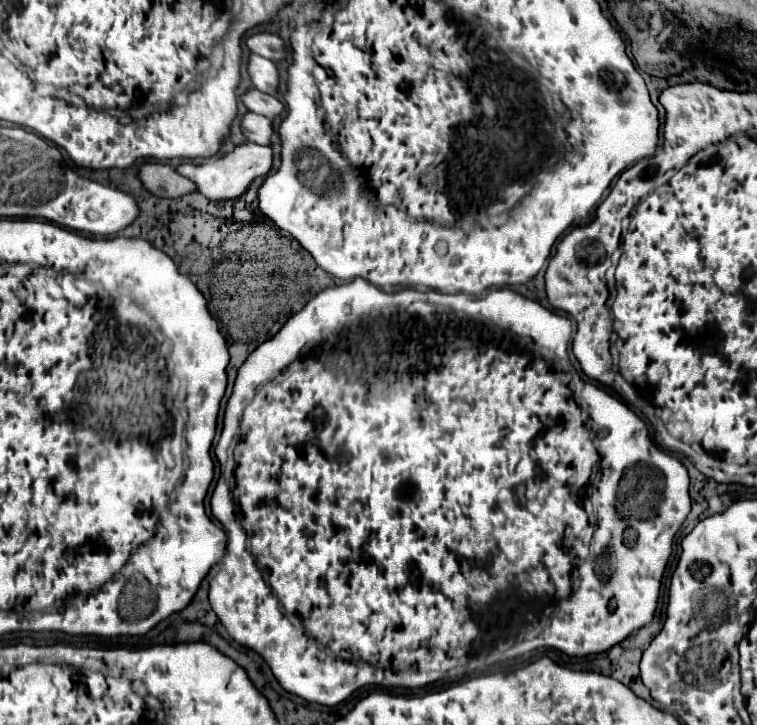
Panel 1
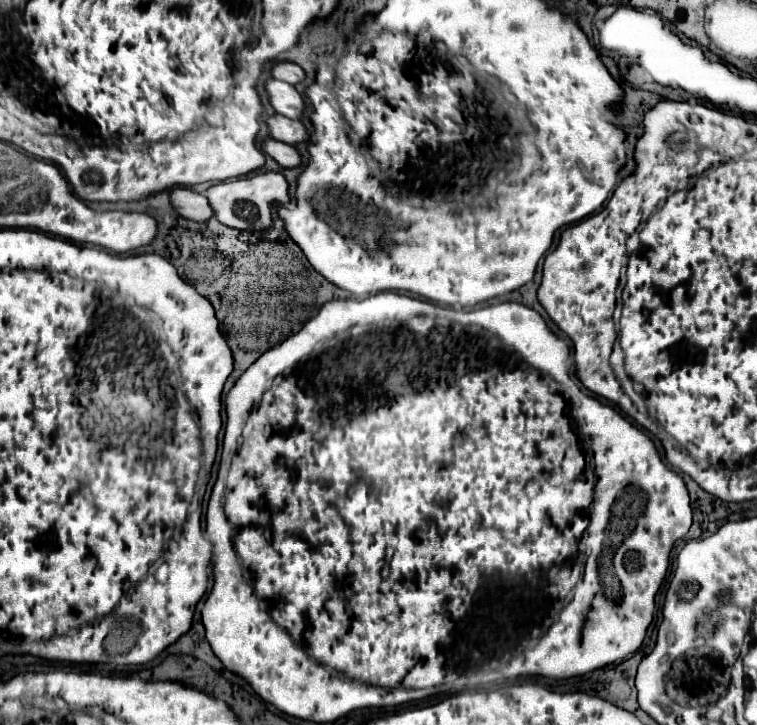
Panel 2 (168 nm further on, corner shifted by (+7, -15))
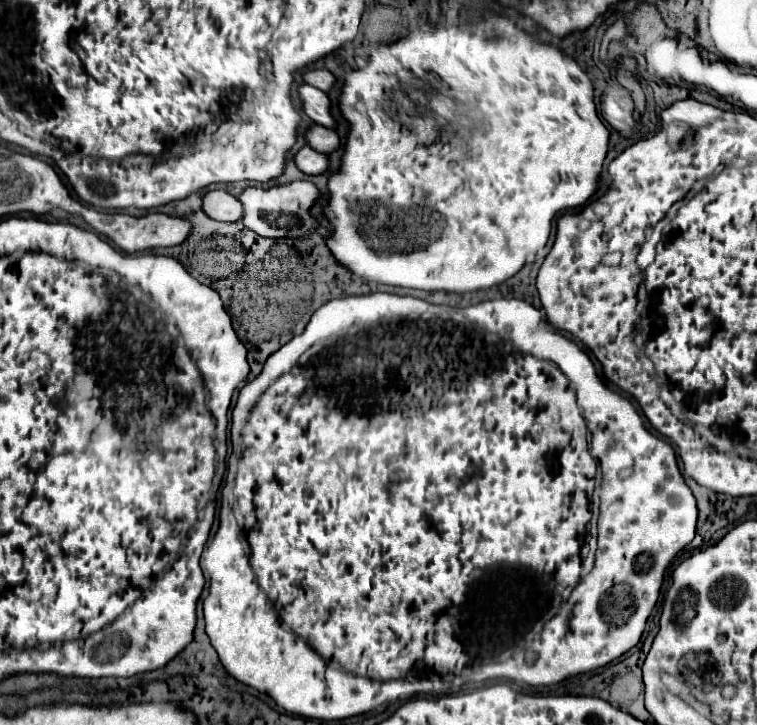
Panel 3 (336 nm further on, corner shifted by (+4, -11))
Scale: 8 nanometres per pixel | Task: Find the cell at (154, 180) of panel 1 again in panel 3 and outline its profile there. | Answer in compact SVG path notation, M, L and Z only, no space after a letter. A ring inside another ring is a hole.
M223 190L205 192L201 212L213 220L223 220L223 222L237 222L243 216L241 202Z

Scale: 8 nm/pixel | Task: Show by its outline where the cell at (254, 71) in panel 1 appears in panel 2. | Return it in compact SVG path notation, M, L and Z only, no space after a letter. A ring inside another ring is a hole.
M270 80L266 84L266 90L268 90L270 104L274 106L274 110L278 114L284 114L292 120L300 120L304 116L304 108L306 108L304 96L292 84L286 84L280 80Z

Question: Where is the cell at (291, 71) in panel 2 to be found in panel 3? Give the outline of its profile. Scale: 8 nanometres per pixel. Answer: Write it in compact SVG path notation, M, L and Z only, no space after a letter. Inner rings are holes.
M309 70L309 72L303 74L303 80L305 80L305 84L311 84L311 86L315 86L319 90L325 90L325 92L335 82L335 78L333 78L333 74L329 70Z

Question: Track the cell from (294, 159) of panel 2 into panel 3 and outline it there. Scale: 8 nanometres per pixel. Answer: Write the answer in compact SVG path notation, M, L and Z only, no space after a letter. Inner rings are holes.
M303 146L293 156L293 160L295 160L295 166L305 174L321 174L327 168L327 156L309 148L309 146Z

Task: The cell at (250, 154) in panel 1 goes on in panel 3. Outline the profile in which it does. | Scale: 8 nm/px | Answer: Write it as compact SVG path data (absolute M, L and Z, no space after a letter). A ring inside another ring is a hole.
M287 182L287 184L279 184L279 186L271 186L267 190L263 188L245 188L241 190L241 194L237 196L245 208L245 216L241 218L241 222L267 238L301 238L303 230L305 234L317 226L317 220L311 216L309 208L311 204L317 200L319 192L311 182Z

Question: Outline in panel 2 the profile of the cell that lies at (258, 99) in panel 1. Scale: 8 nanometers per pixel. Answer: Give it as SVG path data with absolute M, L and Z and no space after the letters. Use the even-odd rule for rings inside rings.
M276 114L274 118L268 120L268 128L276 140L286 142L286 144L302 144L302 142L310 140L310 134L302 122L290 120L280 114Z

